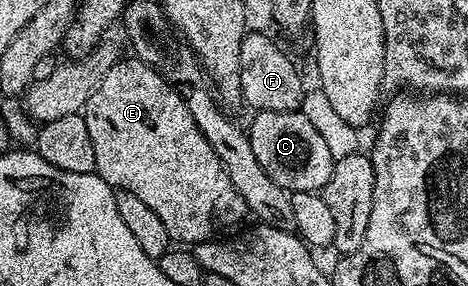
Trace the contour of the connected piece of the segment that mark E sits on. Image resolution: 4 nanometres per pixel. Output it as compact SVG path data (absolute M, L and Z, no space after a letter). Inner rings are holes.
M119 60L112 71L100 79L100 87L92 91L92 99L88 99L84 110L88 135L96 154L94 173L100 178L101 184L111 190L123 189L137 195L164 222L164 227L168 227L168 235L175 242L193 247L200 241L217 238L226 231L221 229L238 225L248 217L244 199L232 185L232 179L228 179L224 163L220 163L200 127L196 127L196 119L192 119L188 101L178 94L181 92L143 61L129 60Z

